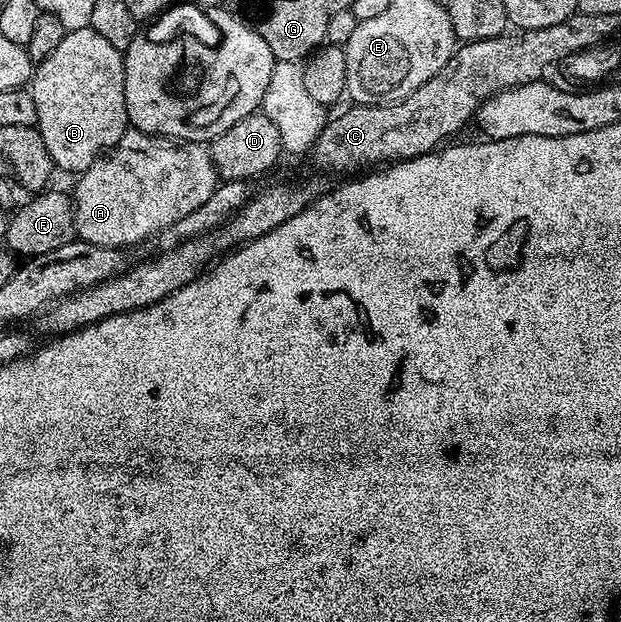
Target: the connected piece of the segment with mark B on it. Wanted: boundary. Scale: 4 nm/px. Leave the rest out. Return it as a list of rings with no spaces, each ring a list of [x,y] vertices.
[[[91,26],[69,30],[62,44],[46,56],[35,67],[30,83],[34,104],[38,107],[36,126],[50,152],[53,167],[57,171],[69,170],[72,176],[90,168],[101,154],[109,151],[122,140],[125,130],[129,129],[126,112],[126,92],[124,91],[124,56],[121,50],[114,48],[104,37],[98,36]]]

